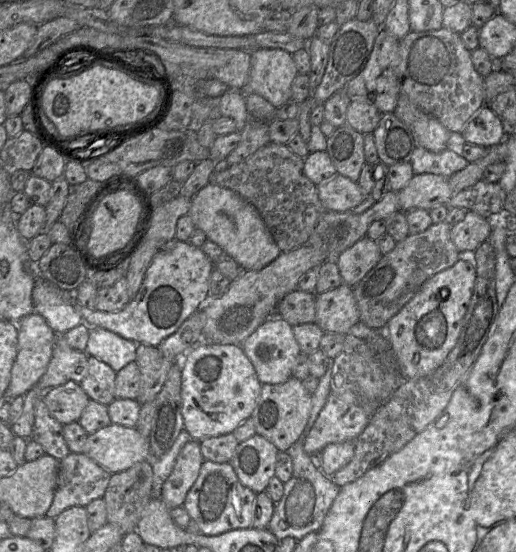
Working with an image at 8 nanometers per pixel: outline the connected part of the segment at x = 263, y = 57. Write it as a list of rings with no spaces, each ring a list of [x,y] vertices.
[[[255,49],[251,52],[250,78],[248,84],[240,89],[244,95],[254,93],[262,96],[275,108],[291,99],[291,84],[298,71],[292,54],[282,49]]]

